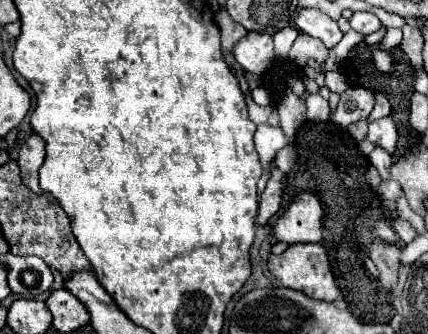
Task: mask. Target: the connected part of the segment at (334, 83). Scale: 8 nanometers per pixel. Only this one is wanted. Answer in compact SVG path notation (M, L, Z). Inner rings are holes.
M338 71L326 72L325 83L328 89L334 93L341 93L349 87L345 75Z

